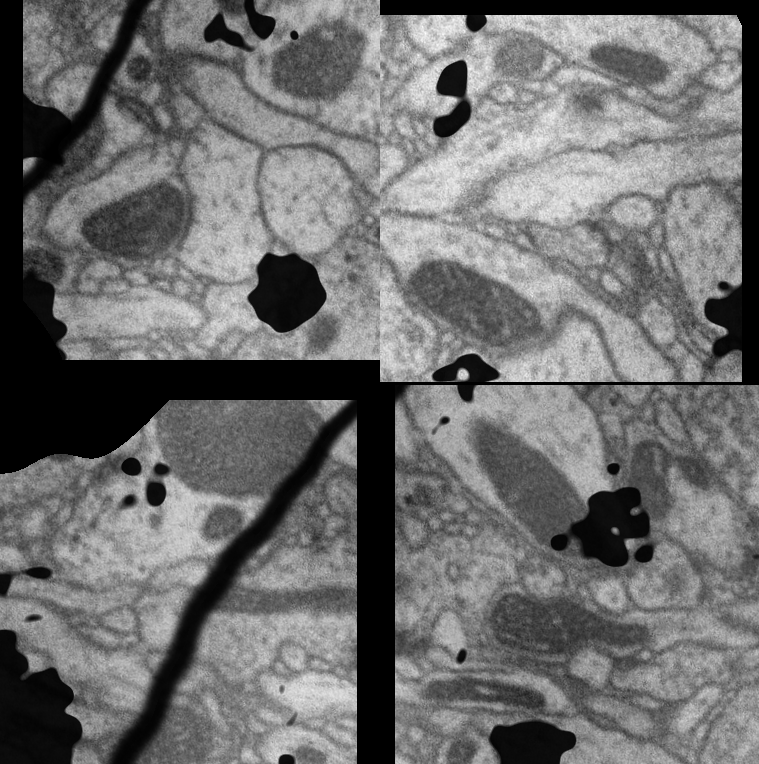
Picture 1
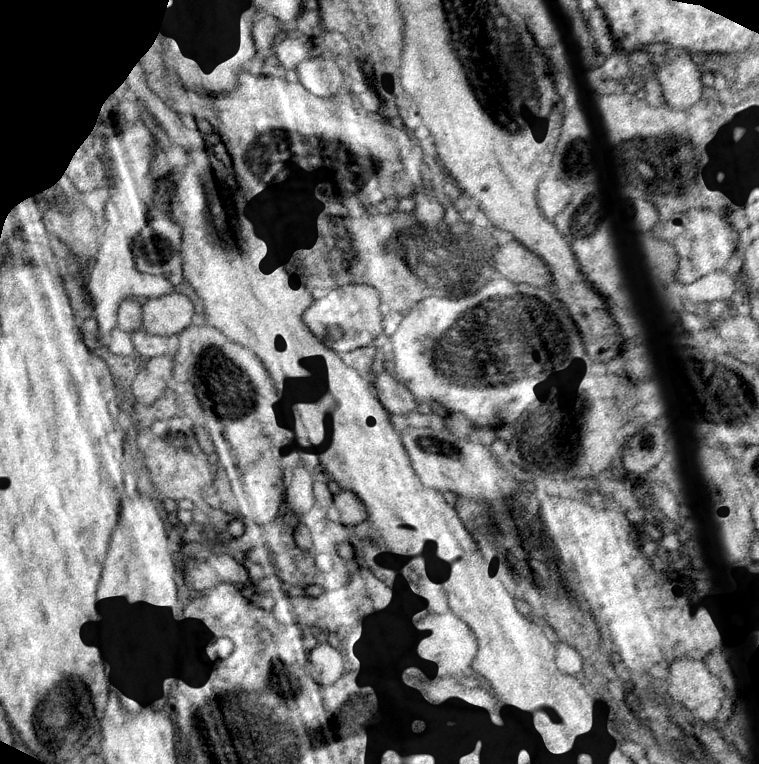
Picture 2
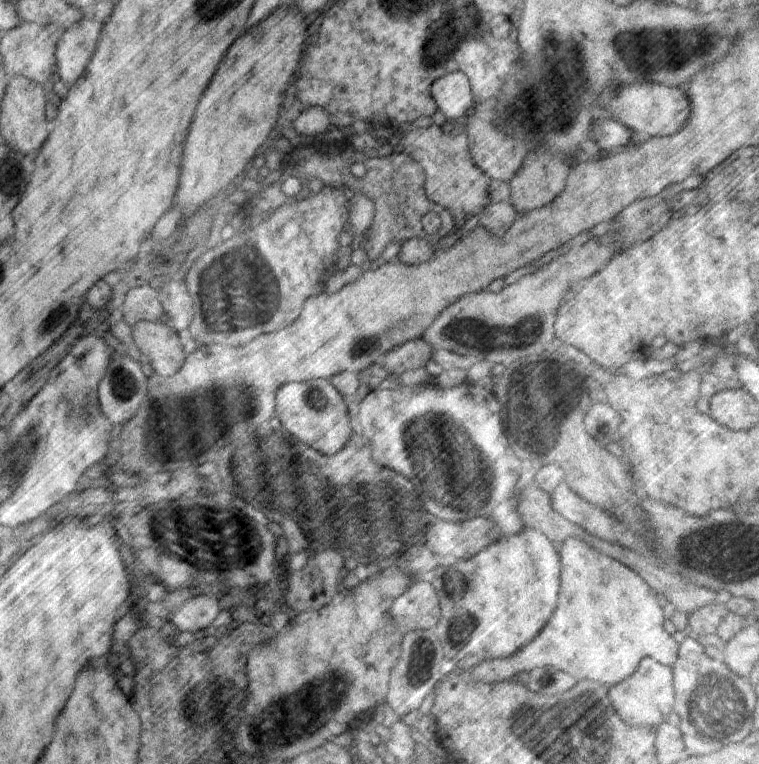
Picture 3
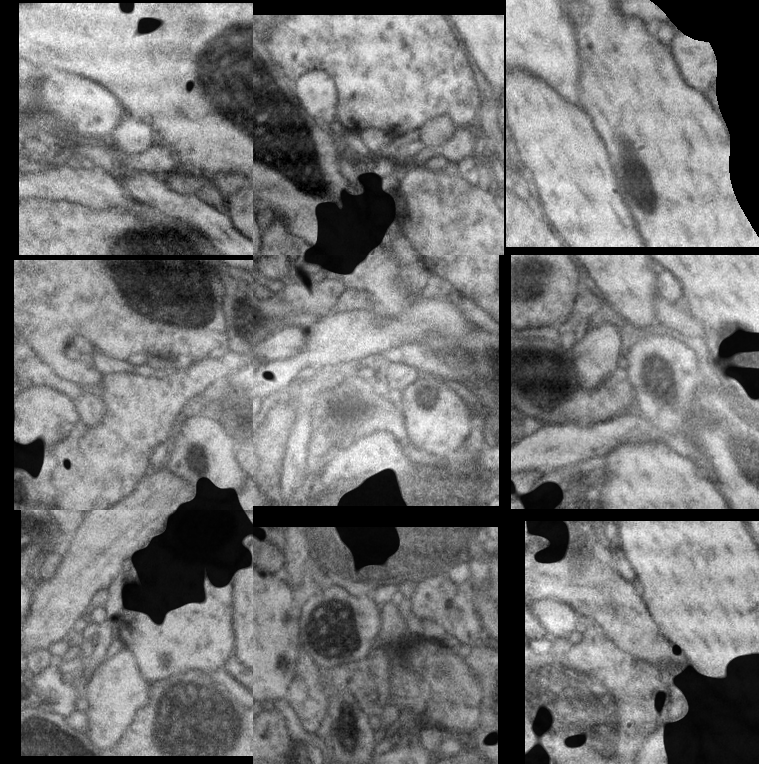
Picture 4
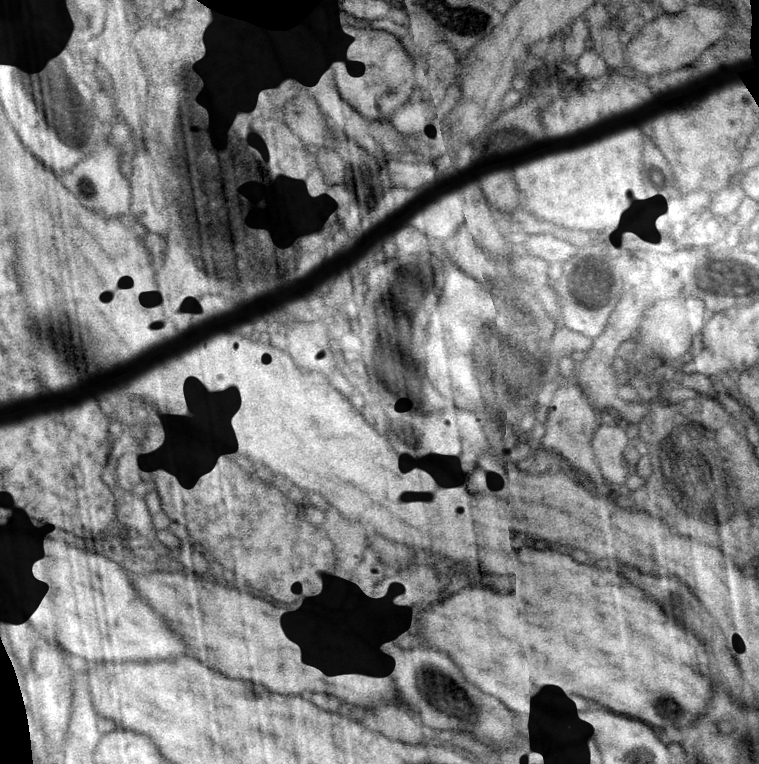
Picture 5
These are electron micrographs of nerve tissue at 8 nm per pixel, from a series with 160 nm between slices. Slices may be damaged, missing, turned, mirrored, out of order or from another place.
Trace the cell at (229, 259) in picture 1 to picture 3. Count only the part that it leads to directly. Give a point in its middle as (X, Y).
(607, 618)

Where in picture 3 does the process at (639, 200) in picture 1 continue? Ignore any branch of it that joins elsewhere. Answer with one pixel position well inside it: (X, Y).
(196, 613)

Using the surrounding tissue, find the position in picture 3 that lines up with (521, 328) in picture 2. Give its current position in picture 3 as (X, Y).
(463, 478)

